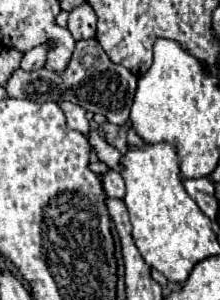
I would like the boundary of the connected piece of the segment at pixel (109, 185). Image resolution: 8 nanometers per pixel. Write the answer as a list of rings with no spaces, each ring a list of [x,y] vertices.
[[[109,169],[109,171],[103,175],[103,189],[105,189],[105,193],[107,193],[109,197],[119,197],[119,199],[125,197],[123,177],[121,177],[117,171],[113,171],[113,169]]]

